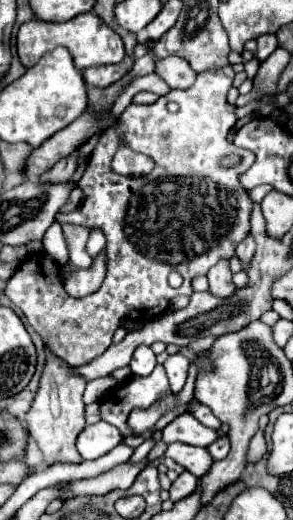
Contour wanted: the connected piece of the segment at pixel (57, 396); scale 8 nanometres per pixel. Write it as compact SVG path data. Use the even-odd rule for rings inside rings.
M47 350L47 364L41 376L41 384L37 390L37 396L33 400L31 410L27 412L27 422L29 422L29 434L37 442L43 460L47 466L51 464L81 464L79 452L75 448L75 440L79 432L87 426L85 424L85 404L83 404L83 390L85 390L85 380L77 378L73 374L71 366L65 366L63 360L55 358Z

